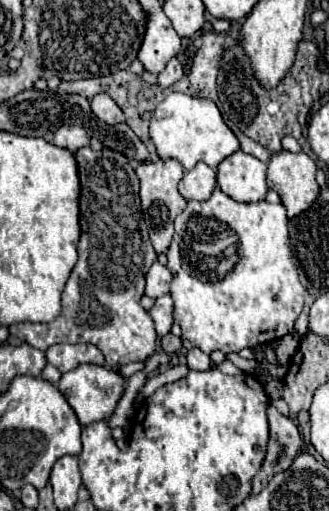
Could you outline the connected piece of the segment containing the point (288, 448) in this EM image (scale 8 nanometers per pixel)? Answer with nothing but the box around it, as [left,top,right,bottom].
[252,406,302,494]

